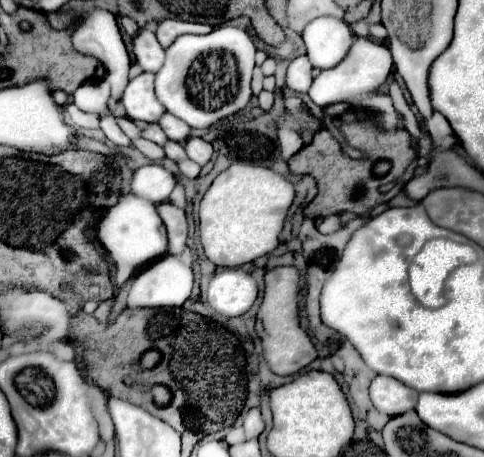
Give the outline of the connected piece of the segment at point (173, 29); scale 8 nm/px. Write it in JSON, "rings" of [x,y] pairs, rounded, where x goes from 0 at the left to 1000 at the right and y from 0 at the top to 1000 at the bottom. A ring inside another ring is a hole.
{"rings":[[[335,44],[322,66],[322,83],[335,105],[351,101],[360,83],[376,74],[430,74],[438,66],[434,53],[405,53],[405,48],[376,48],[376,44]]]}

